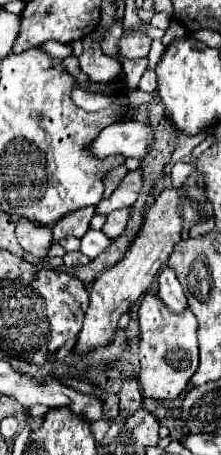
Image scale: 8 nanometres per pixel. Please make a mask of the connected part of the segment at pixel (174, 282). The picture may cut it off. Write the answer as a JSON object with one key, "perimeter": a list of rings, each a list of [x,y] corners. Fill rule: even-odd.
{"perimeter":[[[163,268],[161,274],[159,274],[159,298],[171,308],[171,310],[183,310],[187,306],[187,298],[183,294],[183,288],[179,284],[179,280],[175,278],[175,272],[173,268]]]}

